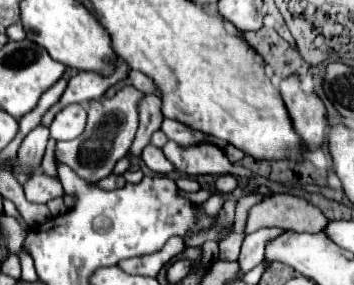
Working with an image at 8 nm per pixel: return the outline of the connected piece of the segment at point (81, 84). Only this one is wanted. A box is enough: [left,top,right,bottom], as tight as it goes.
[41,63,129,127]

